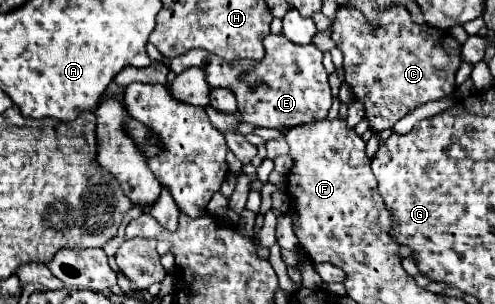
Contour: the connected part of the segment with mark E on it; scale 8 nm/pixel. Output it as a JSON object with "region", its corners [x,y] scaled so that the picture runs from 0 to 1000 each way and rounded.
{"region":[[[543,112],[531,132],[531,151],[535,184],[523,204],[475,197],[475,211],[459,211],[455,197],[442,197],[442,184],[426,184],[426,171],[386,164],[345,197],[345,230],[366,243],[386,217],[410,217],[426,283],[451,283],[475,303],[479,362],[491,401],[580,434],[600,408],[653,395],[669,355],[661,230],[648,211],[653,171],[636,145],[588,145],[572,112]]]}

